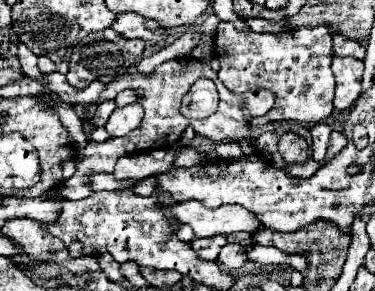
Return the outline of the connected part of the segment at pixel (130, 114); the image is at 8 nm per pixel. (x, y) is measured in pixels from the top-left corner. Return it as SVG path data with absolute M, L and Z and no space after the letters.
M139 103L133 105L125 105L125 107L117 107L111 117L105 123L105 129L111 137L121 137L127 135L129 131L133 131L143 119L143 107Z

